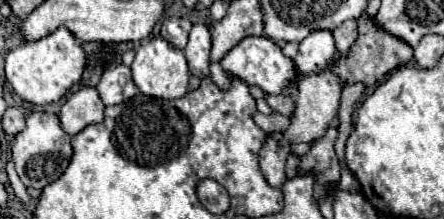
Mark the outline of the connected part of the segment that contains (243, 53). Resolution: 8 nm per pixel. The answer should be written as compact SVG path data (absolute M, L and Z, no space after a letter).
M247 36L243 38L223 60L221 60L223 70L231 76L231 78L239 78L243 82L247 82L249 86L259 86L263 92L267 94L287 94L287 90L293 88L295 82L295 68L293 68L293 60L285 58L281 48L265 38L265 36Z

